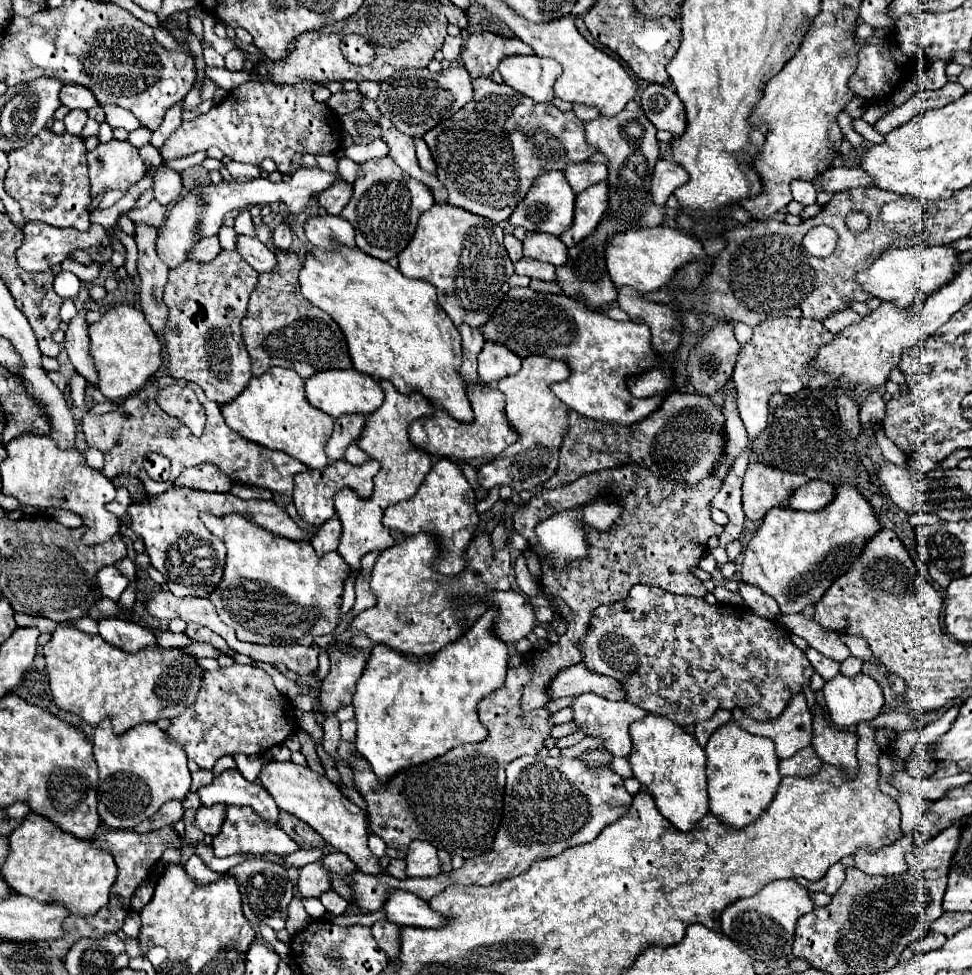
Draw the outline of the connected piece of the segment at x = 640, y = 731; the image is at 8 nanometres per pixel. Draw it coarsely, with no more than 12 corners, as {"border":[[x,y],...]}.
{"border":[[658,715],[630,727],[634,779],[690,831],[708,813],[704,749]]}

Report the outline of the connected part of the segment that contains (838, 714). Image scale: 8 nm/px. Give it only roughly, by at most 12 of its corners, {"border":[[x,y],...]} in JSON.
{"border":[[864,673],[822,687],[836,727],[872,721],[884,705]]}

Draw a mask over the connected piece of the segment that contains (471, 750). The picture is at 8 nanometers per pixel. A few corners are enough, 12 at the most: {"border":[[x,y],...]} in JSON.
{"border":[[532,673],[478,703],[482,743],[378,783],[356,757],[372,833],[464,859],[490,851],[504,767],[554,727],[520,711]]}

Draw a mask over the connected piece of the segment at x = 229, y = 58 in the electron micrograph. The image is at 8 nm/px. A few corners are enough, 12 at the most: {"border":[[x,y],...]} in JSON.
{"border":[[234,49],[226,55],[226,69],[228,71],[242,71],[244,53]]}

